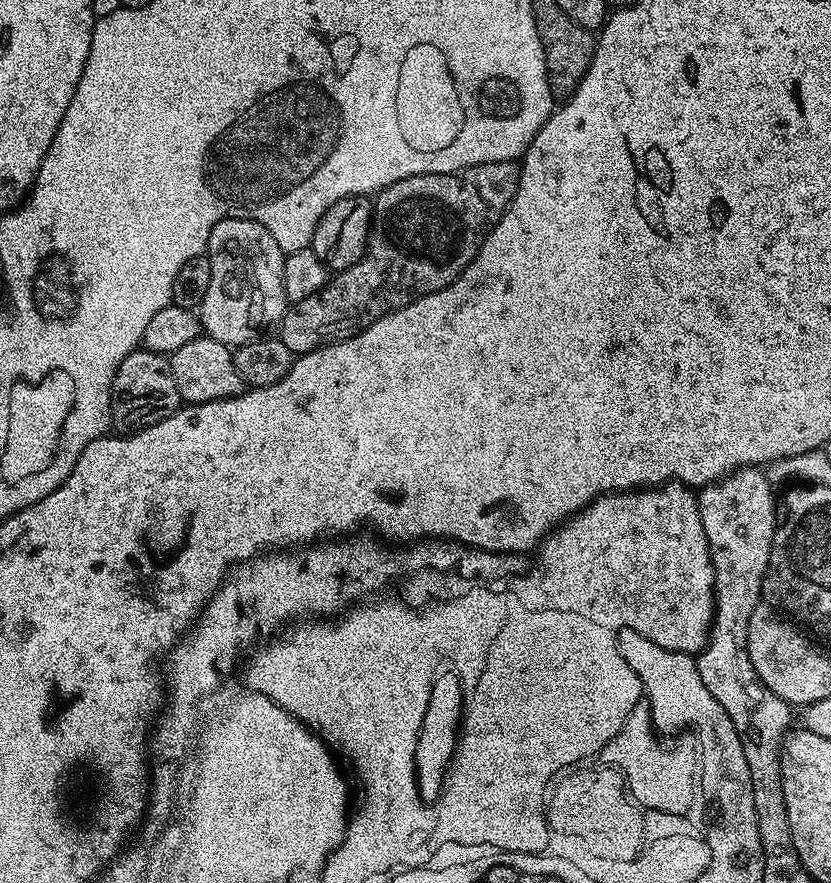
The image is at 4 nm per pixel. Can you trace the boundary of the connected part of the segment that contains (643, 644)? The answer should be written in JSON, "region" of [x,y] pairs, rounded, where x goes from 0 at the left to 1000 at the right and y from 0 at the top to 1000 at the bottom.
{"region":[[[747,711],[745,729],[758,750],[758,759],[768,763],[775,778],[777,796],[785,805],[785,815],[794,827],[819,826],[826,823],[844,828],[847,848],[851,851],[852,889],[866,904],[871,918],[870,935],[876,938],[912,938],[907,922],[907,895],[903,886],[903,871],[898,867],[898,854],[893,854],[893,840],[888,836],[888,827],[883,827],[883,818],[878,818],[878,809],[864,800],[859,786],[850,781],[845,773],[845,763],[840,763],[838,743],[830,738],[812,738],[792,732],[792,727],[782,727],[782,723],[773,723],[768,713]]]}

